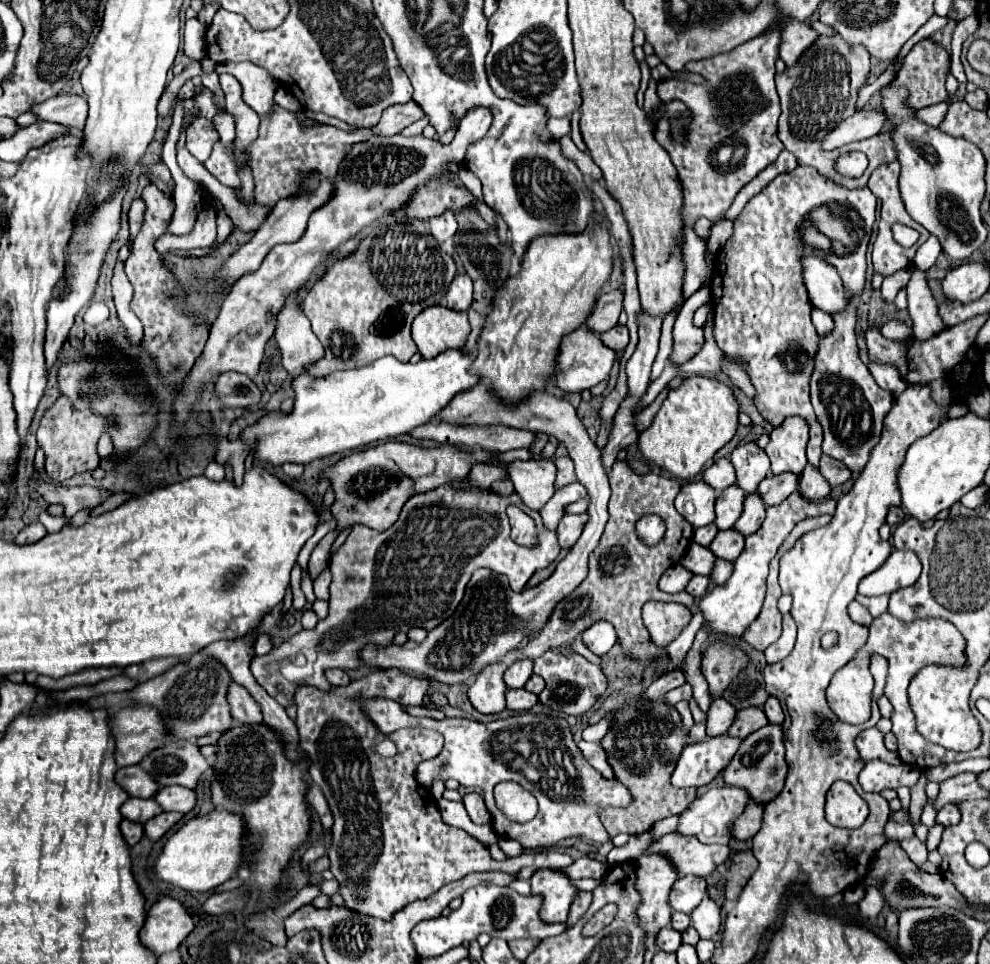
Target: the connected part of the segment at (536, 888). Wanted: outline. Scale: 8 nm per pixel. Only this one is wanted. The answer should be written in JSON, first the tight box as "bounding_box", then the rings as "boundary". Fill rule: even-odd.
{"bounding_box":[530,870,576,924],"boundary":[[[538,870],[530,878],[532,896],[542,896],[540,906],[540,918],[546,924],[566,922],[570,904],[576,896],[576,888],[570,884],[570,880],[562,872],[554,870]]]}

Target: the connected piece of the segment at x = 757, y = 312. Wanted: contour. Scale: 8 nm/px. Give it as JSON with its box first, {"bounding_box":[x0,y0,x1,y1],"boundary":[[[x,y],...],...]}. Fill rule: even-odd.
{"bounding_box":[712,166,876,468],"boundary":[[[798,166],[796,170],[792,170],[792,172],[784,172],[784,174],[780,174],[780,176],[776,176],[760,194],[756,194],[746,206],[744,206],[744,210],[740,212],[740,216],[734,220],[734,234],[728,238],[728,242],[724,244],[724,252],[722,252],[722,264],[726,264],[726,270],[720,270],[716,276],[714,276],[714,280],[712,280],[712,300],[714,300],[714,338],[716,338],[716,342],[718,342],[718,346],[720,346],[720,350],[724,352],[724,356],[726,356],[726,360],[732,360],[732,362],[736,362],[736,364],[742,364],[744,368],[746,368],[746,374],[748,374],[748,378],[750,378],[750,382],[752,382],[752,386],[756,388],[756,396],[754,396],[754,404],[756,404],[756,408],[758,408],[758,412],[762,414],[762,418],[766,420],[766,422],[770,422],[772,426],[778,426],[778,424],[782,424],[782,420],[784,420],[784,416],[802,416],[808,424],[810,424],[810,442],[807,444],[806,455],[807,460],[814,466],[814,468],[818,468],[818,462],[820,462],[820,456],[822,456],[822,426],[818,424],[818,420],[816,420],[816,416],[814,416],[814,410],[812,410],[812,404],[810,404],[810,396],[808,396],[808,380],[810,380],[810,376],[812,376],[812,368],[814,368],[814,348],[818,346],[818,334],[816,334],[816,330],[814,330],[814,326],[812,326],[812,320],[810,320],[810,312],[812,312],[812,304],[810,304],[810,298],[808,298],[808,292],[806,292],[806,286],[802,284],[802,266],[800,266],[800,260],[802,260],[802,256],[806,256],[806,254],[820,254],[820,256],[824,256],[824,260],[828,260],[832,266],[836,266],[840,272],[840,278],[842,278],[842,282],[844,282],[844,288],[846,288],[846,292],[854,292],[854,296],[860,296],[860,292],[862,292],[862,288],[864,288],[864,282],[866,282],[866,254],[868,249],[868,240],[870,240],[870,236],[872,234],[873,224],[876,220],[876,196],[868,190],[868,188],[860,188],[860,190],[848,190],[848,188],[844,188],[844,186],[838,186],[838,184],[834,184],[830,178],[824,178],[824,176],[820,176],[818,172],[816,172],[816,168],[812,168],[812,166]],[[830,202],[838,202],[840,206],[852,206],[852,210],[856,210],[859,213],[861,219],[864,221],[864,231],[866,234],[862,234],[862,238],[864,240],[860,240],[856,249],[851,254],[847,254],[844,256],[836,256],[834,252],[820,252],[820,250],[813,250],[811,247],[806,247],[806,244],[802,244],[802,238],[800,238],[800,226],[802,226],[802,222],[808,218],[808,214],[812,212],[812,210],[816,210],[816,208],[820,208],[820,206],[826,206],[826,204],[830,204]],[[796,354],[804,354],[806,356],[806,360],[798,360],[796,358]]]}

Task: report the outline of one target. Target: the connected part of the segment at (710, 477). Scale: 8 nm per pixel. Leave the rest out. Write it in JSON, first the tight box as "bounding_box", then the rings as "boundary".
{"bounding_box":[702,458,734,492],"boundary":[[[720,458],[716,460],[702,476],[702,480],[712,486],[716,492],[726,490],[728,486],[734,484],[734,468],[730,468],[730,460],[728,458]]]}

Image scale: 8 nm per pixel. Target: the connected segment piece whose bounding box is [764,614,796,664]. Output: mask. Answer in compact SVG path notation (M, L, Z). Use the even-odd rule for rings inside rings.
M786 614L786 616L784 616L784 632L782 632L780 640L776 640L770 648L764 650L766 662L768 662L768 664L776 664L776 662L784 660L784 658L792 652L794 640L796 640L796 624L794 624L792 616Z

